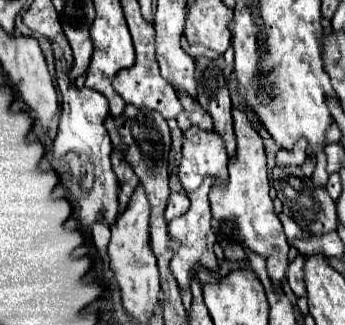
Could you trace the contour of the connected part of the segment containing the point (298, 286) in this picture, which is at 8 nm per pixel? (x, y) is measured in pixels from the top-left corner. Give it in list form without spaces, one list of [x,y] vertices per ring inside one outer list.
[[[299,254],[299,256],[291,262],[291,266],[289,266],[289,270],[287,270],[287,282],[289,282],[289,286],[291,286],[291,290],[293,290],[293,294],[295,294],[297,298],[301,298],[301,296],[307,294],[307,290],[305,290],[305,282],[303,282],[304,262],[305,256]]]

